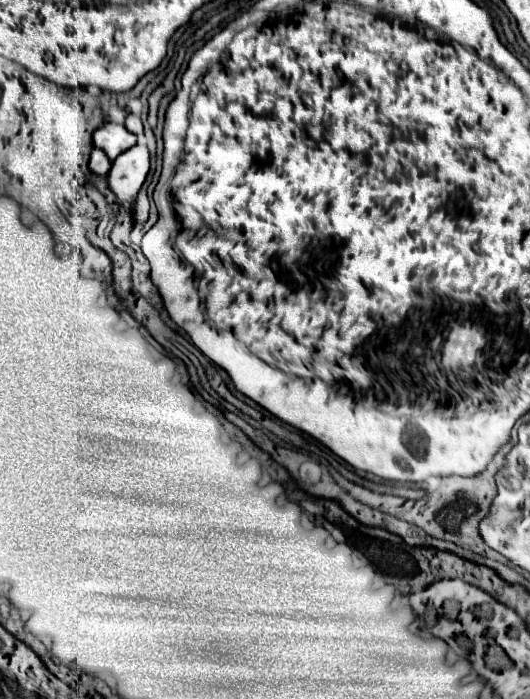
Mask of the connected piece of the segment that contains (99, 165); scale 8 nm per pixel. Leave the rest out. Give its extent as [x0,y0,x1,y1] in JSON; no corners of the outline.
[90,149,110,175]

